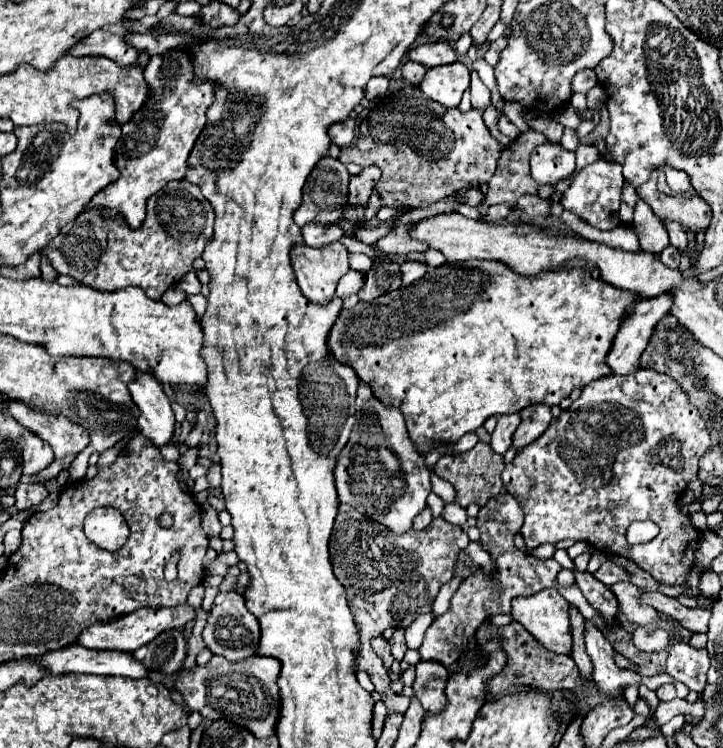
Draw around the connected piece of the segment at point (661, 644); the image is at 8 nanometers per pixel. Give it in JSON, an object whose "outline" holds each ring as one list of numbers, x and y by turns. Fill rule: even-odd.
{"outline":[[645,625,645,627,637,627,633,631,633,645,639,649,639,651,661,651,665,649,669,643,669,631,667,629,661,629,661,627,651,627,651,625]]}

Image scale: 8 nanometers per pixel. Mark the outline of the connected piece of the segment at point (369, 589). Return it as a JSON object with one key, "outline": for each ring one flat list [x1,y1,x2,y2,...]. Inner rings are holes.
{"outline":[[339,505,335,527,329,539,329,551,331,551,331,563,335,569,335,577,341,581,341,585,347,591,347,599,349,599,349,605,353,607,353,617,355,617,355,625,359,631,361,647,355,657,355,669,365,669,369,673,371,683,375,685,375,691,379,691,383,703,387,705,389,715,405,713,409,707,409,699,403,695,395,695,391,691,391,687,387,685,389,683,387,669,383,667,382,660,375,654,369,643,373,637,379,637,385,629,397,627,397,625,411,625,419,615,431,611,431,605,437,597,439,587,453,577,453,565,457,561,457,553,463,547,465,547,465,535,449,533,449,529,409,531,409,535,403,535,397,541,397,535,393,535,393,531,381,527,379,523,373,523,371,519,365,519,365,515,361,515,349,505]]}

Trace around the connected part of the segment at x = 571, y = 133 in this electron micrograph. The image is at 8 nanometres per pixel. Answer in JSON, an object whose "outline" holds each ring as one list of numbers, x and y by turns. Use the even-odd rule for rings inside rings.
{"outline":[[565,128,565,133,561,137,561,145,567,149,567,151,575,151,579,147,579,133,575,129]]}

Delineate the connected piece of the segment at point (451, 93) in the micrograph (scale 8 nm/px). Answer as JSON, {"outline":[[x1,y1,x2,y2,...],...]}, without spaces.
{"outline":[[451,63,451,65,439,65,431,67,421,81,419,89,433,101,441,103,443,107,459,107,461,95,469,87,469,69,465,63]]}

